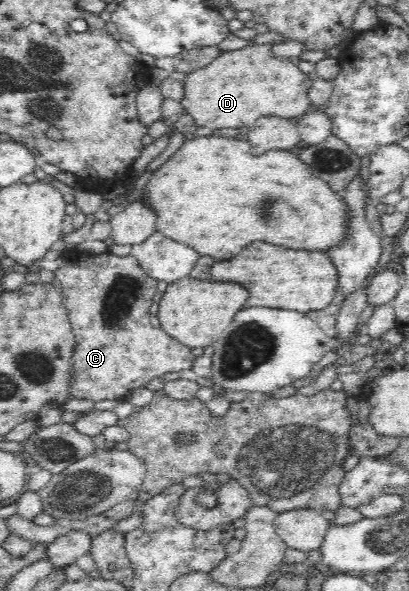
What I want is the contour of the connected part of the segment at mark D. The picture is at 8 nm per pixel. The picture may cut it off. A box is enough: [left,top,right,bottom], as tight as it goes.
[180,44,312,129]

